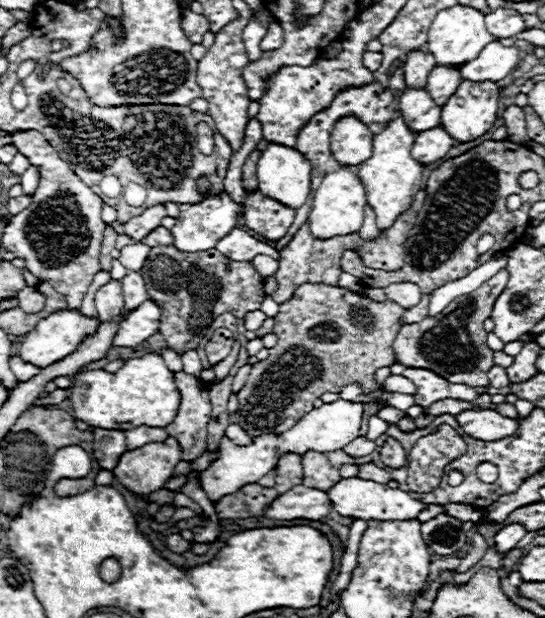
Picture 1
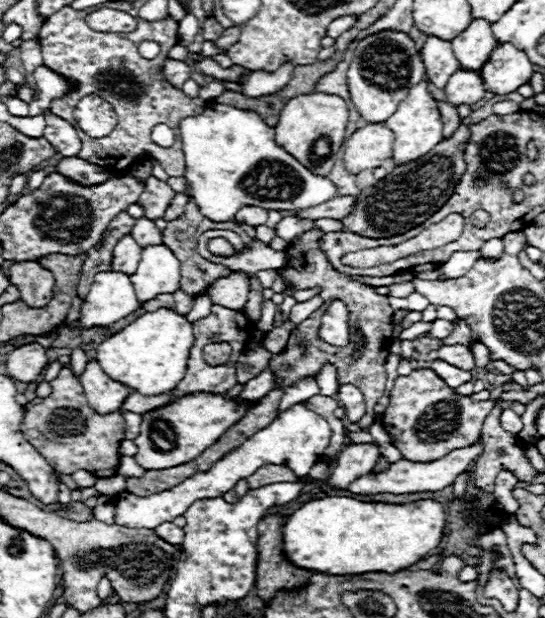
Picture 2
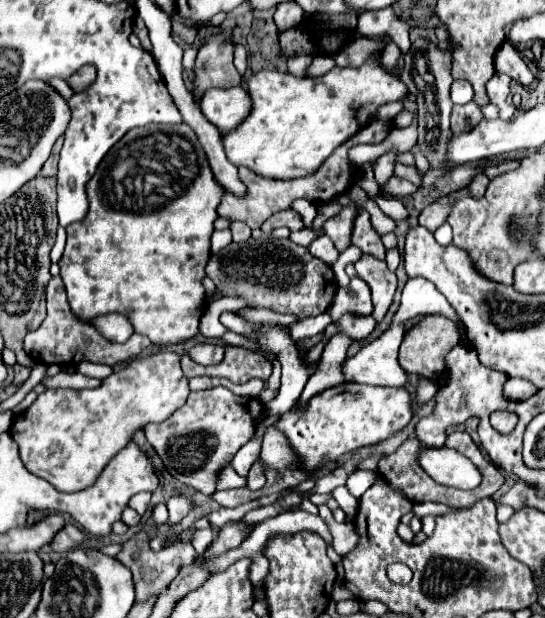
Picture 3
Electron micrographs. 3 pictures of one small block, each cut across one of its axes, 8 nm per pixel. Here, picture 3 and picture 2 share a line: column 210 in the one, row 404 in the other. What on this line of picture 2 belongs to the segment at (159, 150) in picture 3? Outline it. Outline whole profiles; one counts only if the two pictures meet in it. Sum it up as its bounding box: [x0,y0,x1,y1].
[134,392,248,470]

